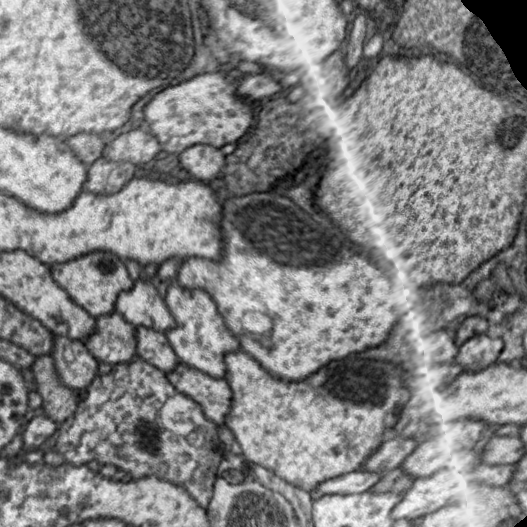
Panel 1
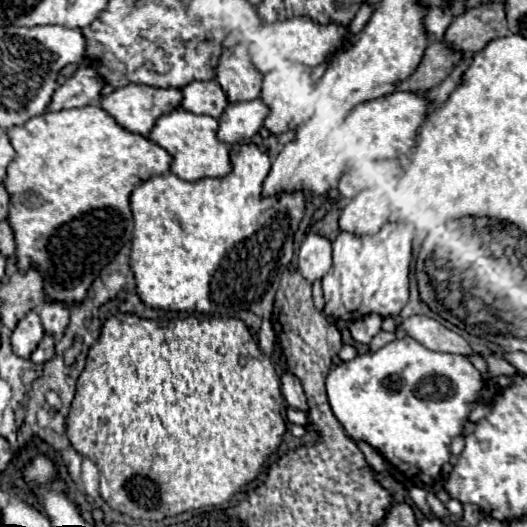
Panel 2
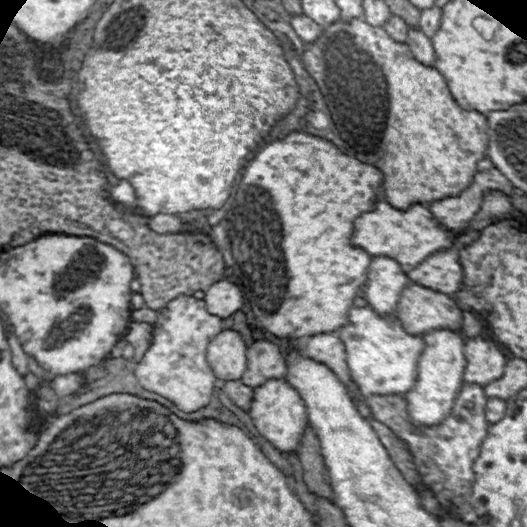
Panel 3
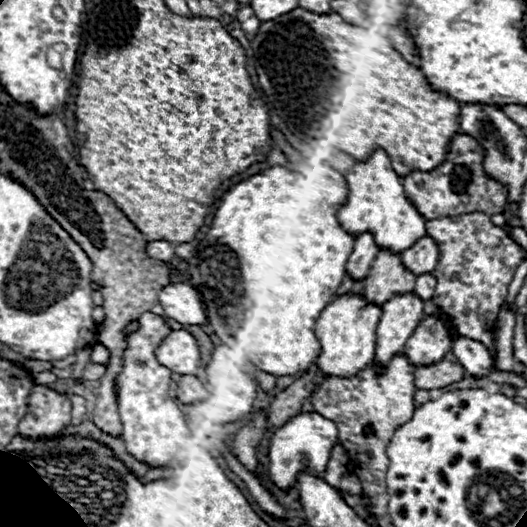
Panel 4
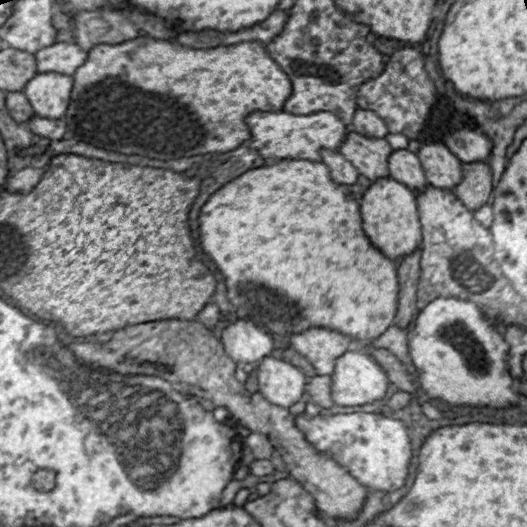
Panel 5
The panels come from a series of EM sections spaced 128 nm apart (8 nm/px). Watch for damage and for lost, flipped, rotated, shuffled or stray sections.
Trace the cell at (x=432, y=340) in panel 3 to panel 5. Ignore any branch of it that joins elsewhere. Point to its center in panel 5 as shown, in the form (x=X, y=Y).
(x=405, y=167)

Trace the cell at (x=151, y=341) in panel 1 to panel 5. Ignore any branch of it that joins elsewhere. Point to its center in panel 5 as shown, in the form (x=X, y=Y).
(x=367, y=124)

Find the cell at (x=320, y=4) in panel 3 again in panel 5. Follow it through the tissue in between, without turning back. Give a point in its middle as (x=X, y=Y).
(x=47, y=96)

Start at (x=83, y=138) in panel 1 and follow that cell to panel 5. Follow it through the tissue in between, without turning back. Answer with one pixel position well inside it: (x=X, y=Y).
(x=317, y=387)

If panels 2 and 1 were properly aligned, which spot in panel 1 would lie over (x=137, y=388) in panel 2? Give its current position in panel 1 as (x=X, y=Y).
(x=445, y=212)

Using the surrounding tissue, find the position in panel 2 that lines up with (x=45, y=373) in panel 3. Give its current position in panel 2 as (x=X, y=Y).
(x=461, y=372)

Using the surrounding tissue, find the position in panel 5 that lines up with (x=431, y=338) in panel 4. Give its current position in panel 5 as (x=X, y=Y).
(x=448, y=175)

